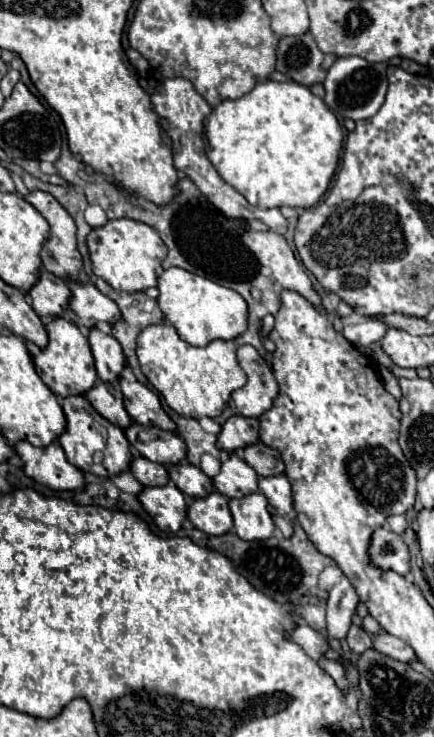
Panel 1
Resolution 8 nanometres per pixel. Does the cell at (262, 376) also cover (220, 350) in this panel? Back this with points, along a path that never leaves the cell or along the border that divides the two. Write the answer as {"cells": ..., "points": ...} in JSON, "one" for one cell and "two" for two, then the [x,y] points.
{"cells":"two","points":[[230,403],[231,394],[247,383],[247,375],[239,366],[239,360],[237,360],[238,347]]}

